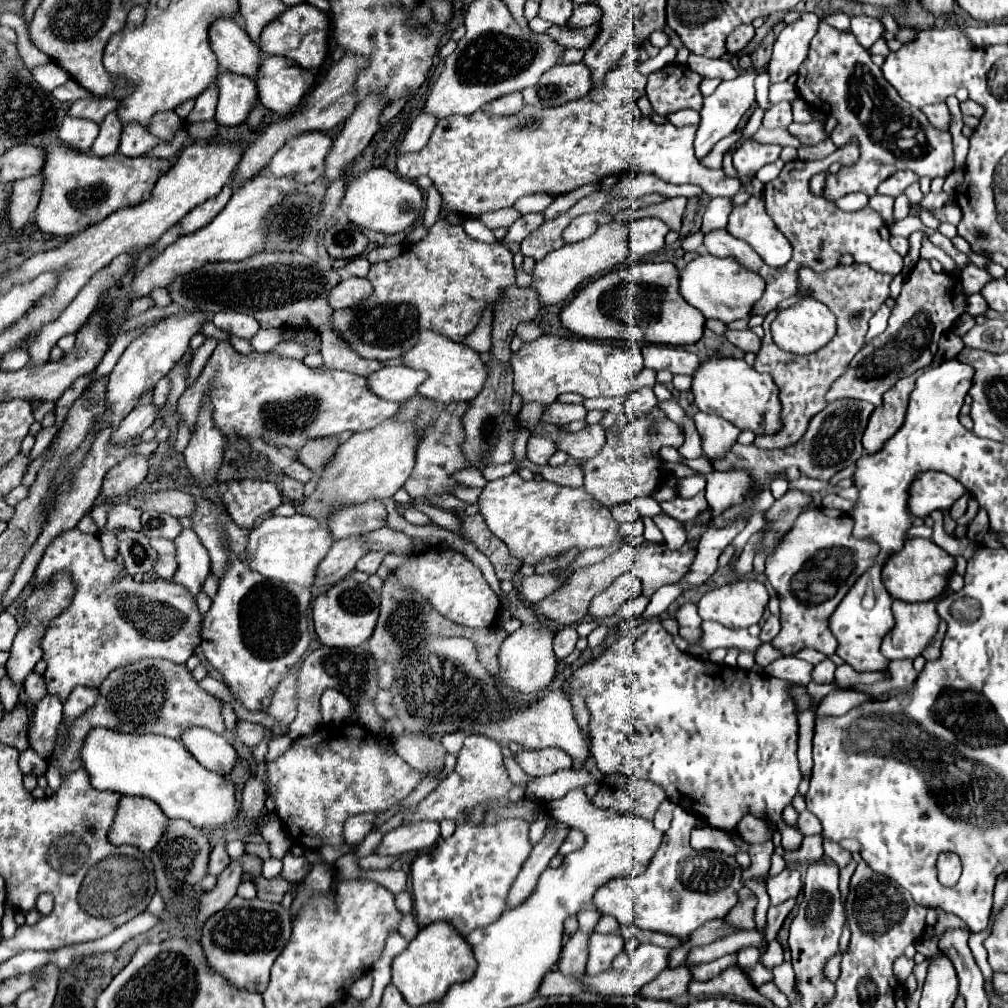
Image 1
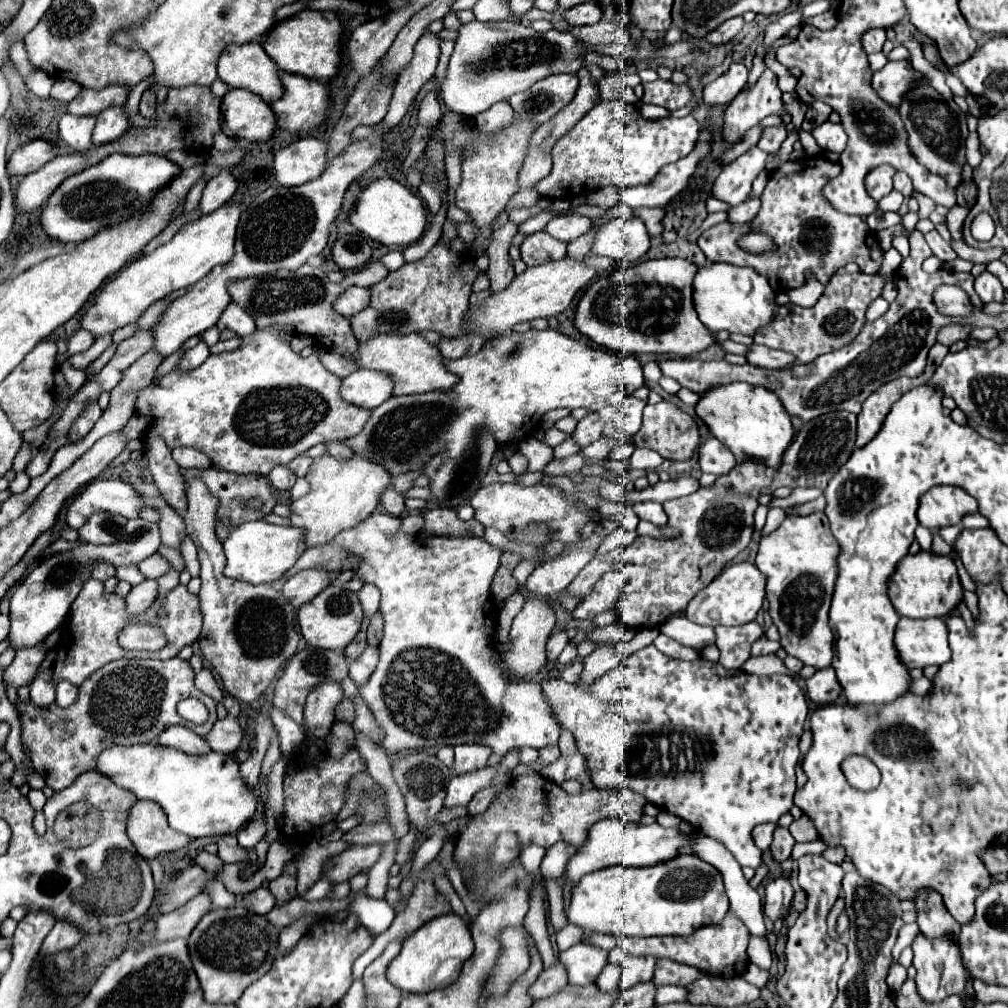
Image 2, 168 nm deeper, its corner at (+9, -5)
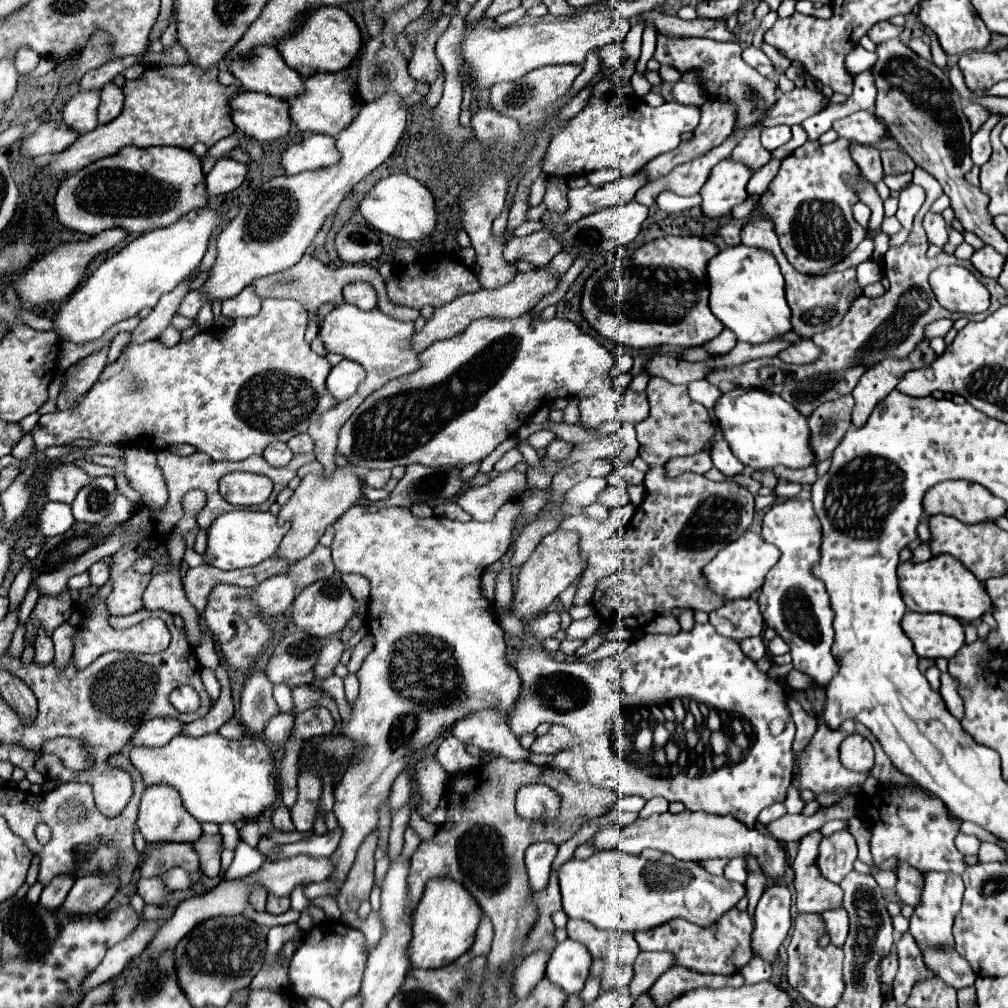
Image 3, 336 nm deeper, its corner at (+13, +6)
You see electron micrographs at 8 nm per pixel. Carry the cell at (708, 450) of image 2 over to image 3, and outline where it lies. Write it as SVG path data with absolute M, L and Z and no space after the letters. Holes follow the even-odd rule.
M715 438L709 444L709 454L711 454L715 468L719 468L725 476L735 476L743 470L743 464L733 456L729 444L723 438Z

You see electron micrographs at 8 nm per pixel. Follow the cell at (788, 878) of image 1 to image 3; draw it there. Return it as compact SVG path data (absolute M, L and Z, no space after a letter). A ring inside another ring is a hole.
M771 884L765 888L757 910L753 930L753 952L773 962L777 948L785 940L791 926L791 892L783 884Z

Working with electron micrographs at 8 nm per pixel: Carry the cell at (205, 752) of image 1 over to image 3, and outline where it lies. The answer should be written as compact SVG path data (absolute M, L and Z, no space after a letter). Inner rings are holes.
M169 716L153 718L139 726L135 736L131 738L129 746L165 746L173 736L183 732L183 724L179 720L173 720Z

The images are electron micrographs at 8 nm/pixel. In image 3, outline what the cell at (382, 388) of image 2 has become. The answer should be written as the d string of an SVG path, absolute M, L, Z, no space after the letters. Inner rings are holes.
M341 360L331 368L327 376L327 388L341 402L357 392L361 380L365 380L365 368L353 360Z

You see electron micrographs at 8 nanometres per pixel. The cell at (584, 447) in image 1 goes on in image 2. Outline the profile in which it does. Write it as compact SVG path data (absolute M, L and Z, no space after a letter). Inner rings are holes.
M591 411L589 415L585 415L577 423L577 429L573 433L573 439L583 449L583 447L591 445L593 441L597 441L601 435L603 435L603 421L601 421L601 417L597 413Z

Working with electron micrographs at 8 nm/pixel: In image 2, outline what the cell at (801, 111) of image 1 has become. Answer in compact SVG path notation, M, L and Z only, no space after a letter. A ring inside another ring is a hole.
M765 71L759 81L751 87L745 87L737 93L737 97L723 111L723 139L727 143L741 139L751 127L761 123L767 115L781 113L785 123L791 121L783 107L781 89L777 87L777 79L773 71Z

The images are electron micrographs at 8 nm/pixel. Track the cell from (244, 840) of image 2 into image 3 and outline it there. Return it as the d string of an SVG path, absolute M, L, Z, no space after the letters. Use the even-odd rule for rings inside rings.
M239 840L239 844L235 848L235 858L233 858L225 878L235 880L235 878L249 876L249 874L257 872L257 868L261 868L263 862L265 862L265 856L261 856L261 852L257 848L249 846L245 840Z

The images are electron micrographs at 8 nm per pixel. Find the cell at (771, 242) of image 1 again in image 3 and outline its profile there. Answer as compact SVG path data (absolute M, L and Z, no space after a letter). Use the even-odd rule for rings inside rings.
M769 160L765 166L761 166L757 172L753 172L753 176L751 176L749 184L747 184L747 192L749 192L751 196L761 196L761 194L765 194L765 188L769 188L773 176L775 176L777 170L779 170L779 162L781 162L781 160Z

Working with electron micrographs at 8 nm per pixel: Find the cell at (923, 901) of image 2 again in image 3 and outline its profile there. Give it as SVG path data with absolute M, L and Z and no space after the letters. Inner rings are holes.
M901 864L897 868L897 896L909 904L909 906L917 906L921 902L921 888L925 884L925 874L919 872L917 868L909 866L909 864Z

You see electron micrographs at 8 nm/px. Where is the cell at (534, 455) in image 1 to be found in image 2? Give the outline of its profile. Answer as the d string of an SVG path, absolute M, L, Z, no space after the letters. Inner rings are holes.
M517 453L517 455L509 457L509 467L511 467L511 473L521 475L521 473L527 471L527 459L521 453Z

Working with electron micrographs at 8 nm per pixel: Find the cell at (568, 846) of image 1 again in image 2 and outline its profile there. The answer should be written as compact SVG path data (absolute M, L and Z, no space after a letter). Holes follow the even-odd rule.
M555 843L553 847L549 847L541 861L541 867L539 867L541 877L543 879L559 879L565 873L567 861L573 857L575 851L577 849L569 843Z

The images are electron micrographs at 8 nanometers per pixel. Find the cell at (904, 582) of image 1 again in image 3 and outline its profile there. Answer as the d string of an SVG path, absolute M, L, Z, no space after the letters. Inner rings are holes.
M933 556L927 562L903 562L897 568L899 576L899 590L903 596L903 602L907 610L911 612L941 612L949 614L953 618L971 622L979 620L983 612L991 610L989 596L983 588L983 584L953 556Z

